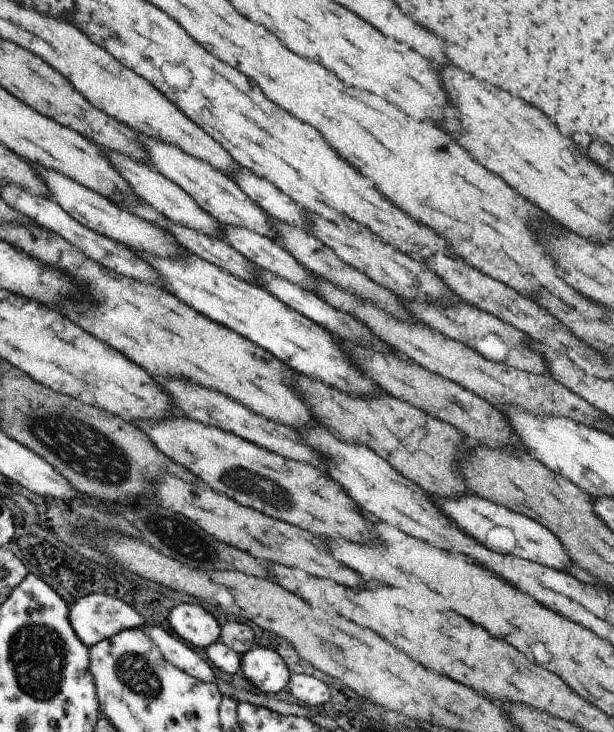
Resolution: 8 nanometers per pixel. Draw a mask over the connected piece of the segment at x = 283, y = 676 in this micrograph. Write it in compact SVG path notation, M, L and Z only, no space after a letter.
M256 646L241 655L242 674L260 693L275 696L277 692L287 690L288 667L284 658L272 648Z

